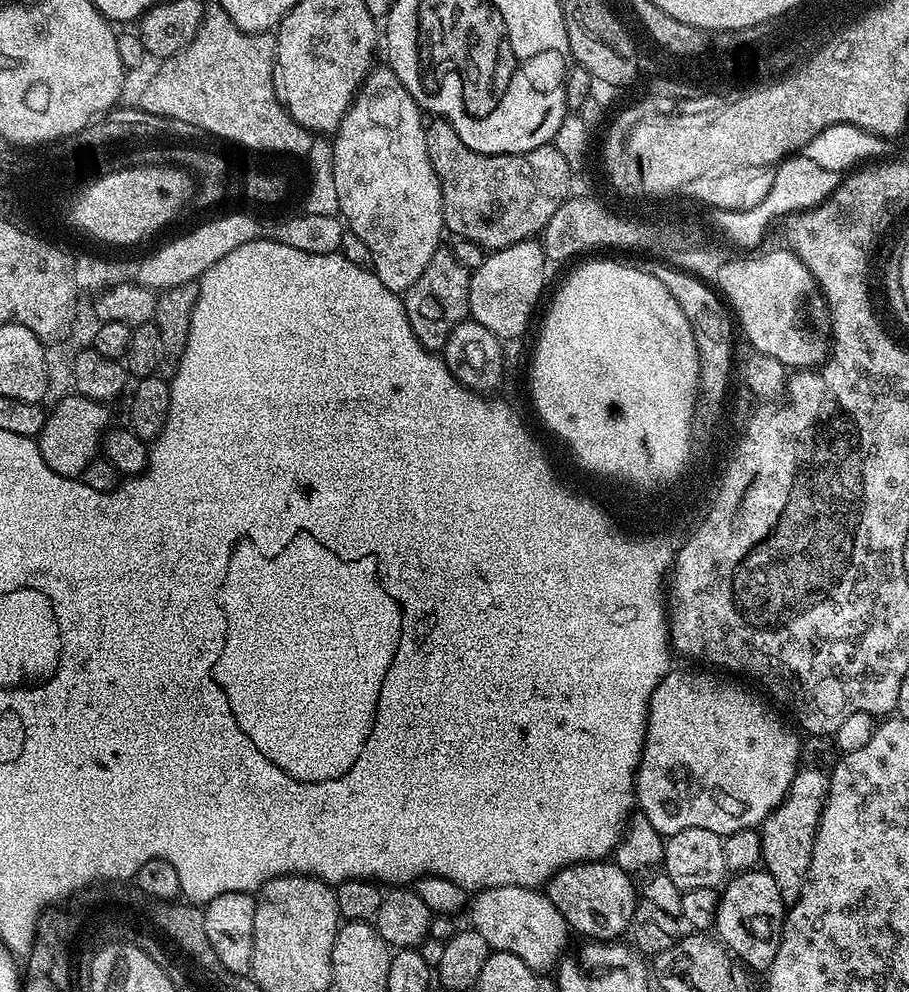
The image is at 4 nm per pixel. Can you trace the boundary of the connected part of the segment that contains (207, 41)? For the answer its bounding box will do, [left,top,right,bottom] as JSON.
[138,2,313,157]

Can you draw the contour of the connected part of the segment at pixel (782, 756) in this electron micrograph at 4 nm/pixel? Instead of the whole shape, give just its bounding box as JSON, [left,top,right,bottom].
[634,671,801,838]

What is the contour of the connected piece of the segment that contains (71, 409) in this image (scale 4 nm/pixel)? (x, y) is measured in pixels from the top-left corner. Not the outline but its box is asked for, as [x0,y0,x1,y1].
[36,394,110,479]

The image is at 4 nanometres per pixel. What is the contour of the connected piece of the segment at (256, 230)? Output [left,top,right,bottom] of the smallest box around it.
[135,212,265,290]

